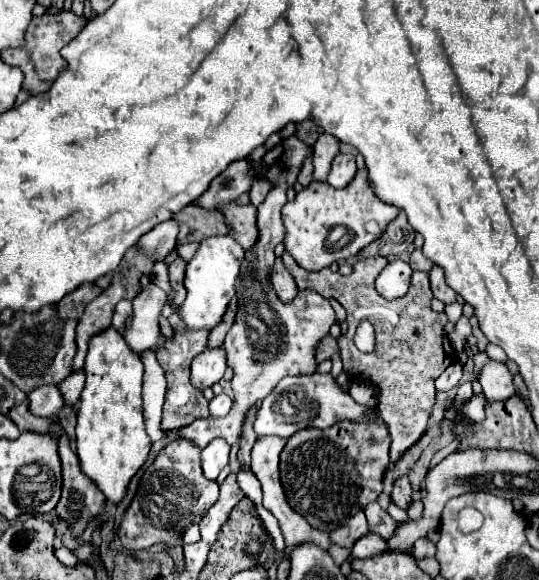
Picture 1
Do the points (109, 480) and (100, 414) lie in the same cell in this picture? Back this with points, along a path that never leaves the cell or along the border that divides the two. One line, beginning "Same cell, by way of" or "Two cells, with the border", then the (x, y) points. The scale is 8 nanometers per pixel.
Same cell, by way of (96, 461)

